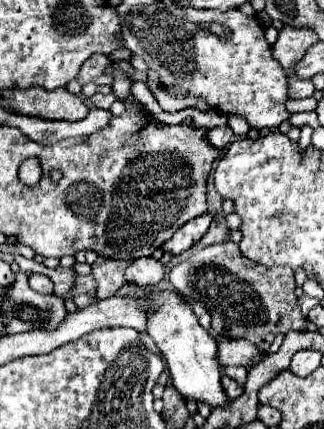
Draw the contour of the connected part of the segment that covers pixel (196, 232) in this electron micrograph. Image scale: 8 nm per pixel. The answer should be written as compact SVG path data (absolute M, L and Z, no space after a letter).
M199 216L195 218L193 222L181 226L173 238L169 238L165 244L163 244L163 250L171 252L171 254L179 254L187 248L191 248L205 232L207 232L207 226L209 226L209 216Z

